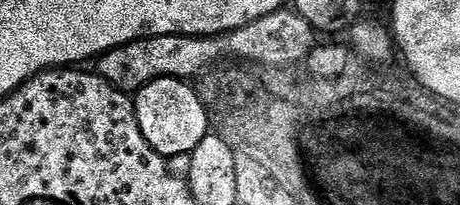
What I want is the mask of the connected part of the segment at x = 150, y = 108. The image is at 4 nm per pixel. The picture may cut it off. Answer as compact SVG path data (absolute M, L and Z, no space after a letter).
M157 78L136 91L135 105L139 128L155 153L166 160L192 154L195 147L211 133L209 111L188 81L180 78Z

